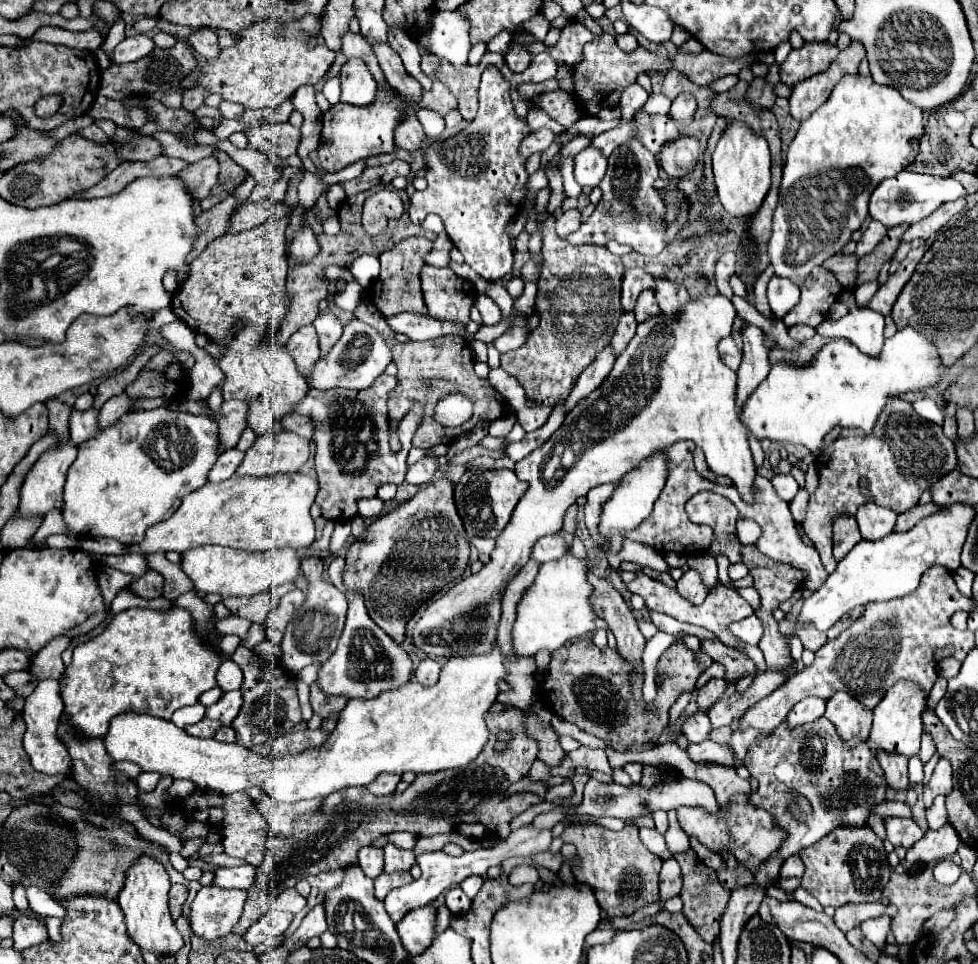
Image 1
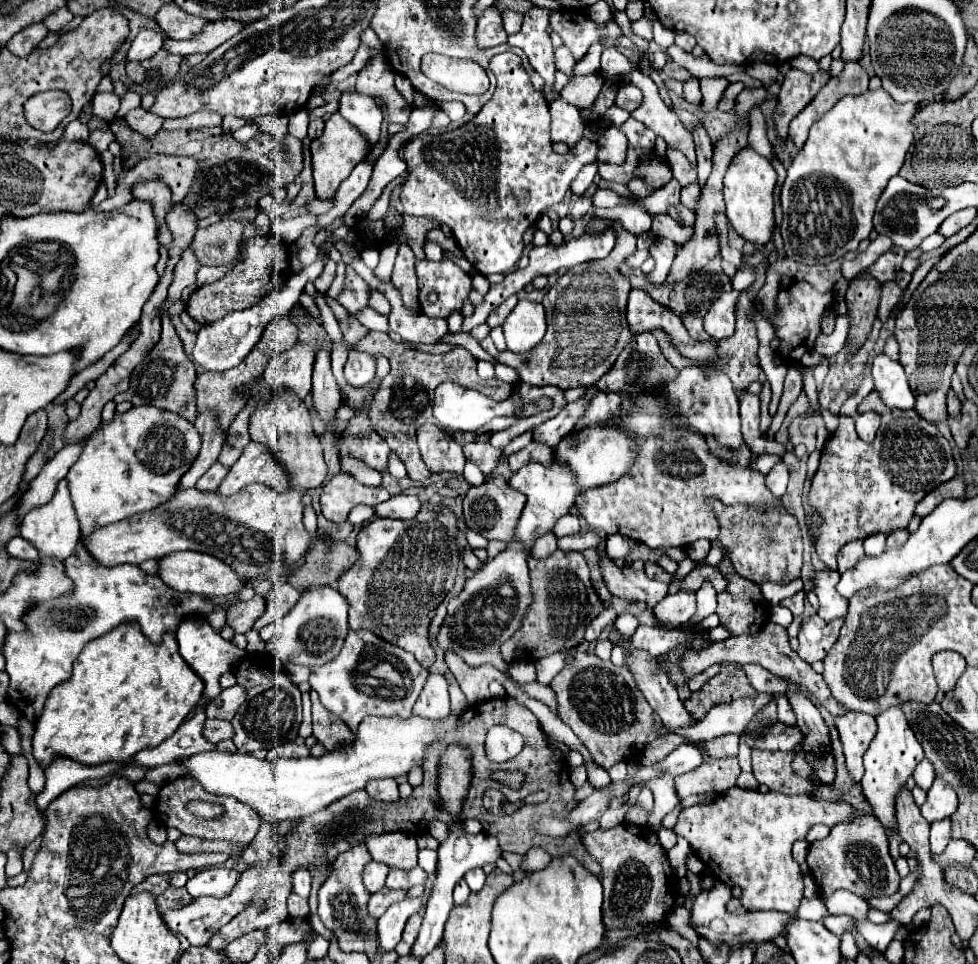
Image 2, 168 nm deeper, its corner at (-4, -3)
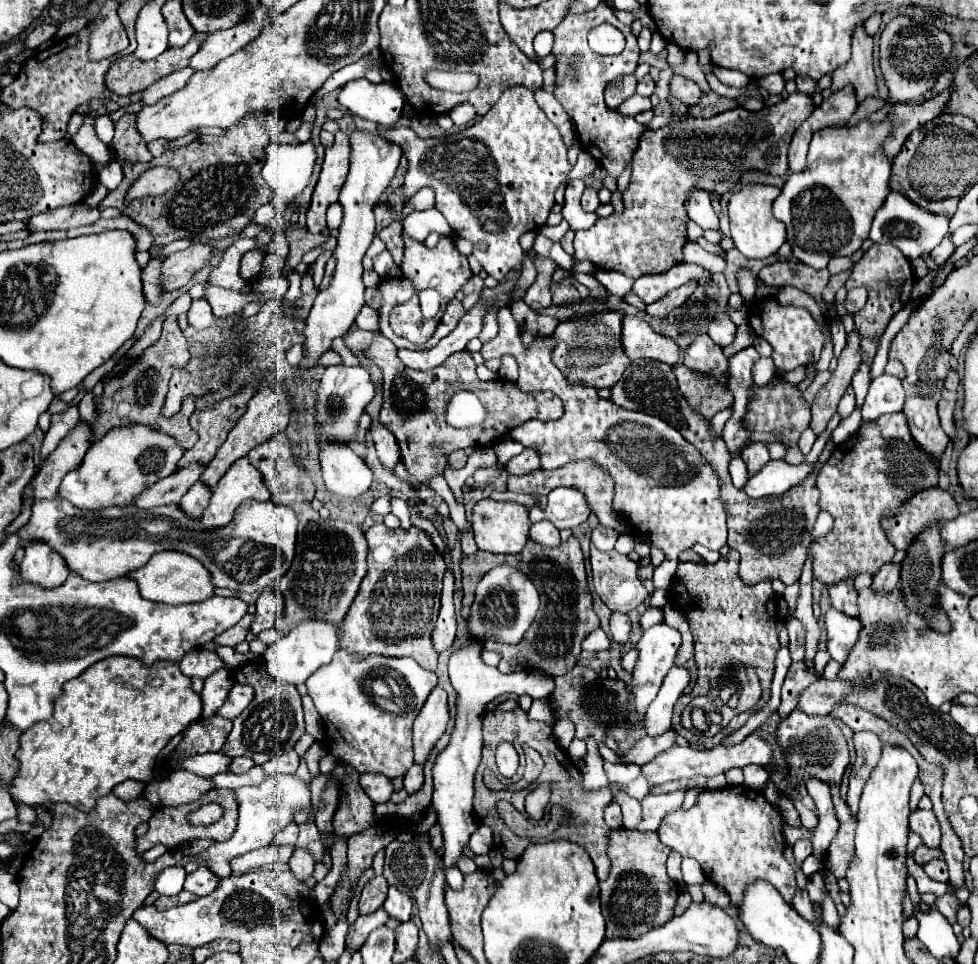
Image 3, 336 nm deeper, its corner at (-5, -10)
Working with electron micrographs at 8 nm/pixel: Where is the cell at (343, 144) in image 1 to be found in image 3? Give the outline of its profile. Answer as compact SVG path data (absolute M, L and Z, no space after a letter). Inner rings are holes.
M345 132L335 134L335 144L325 148L325 162L315 186L309 210L307 210L307 230L317 234L325 230L325 210L329 204L337 202L347 174L347 142Z

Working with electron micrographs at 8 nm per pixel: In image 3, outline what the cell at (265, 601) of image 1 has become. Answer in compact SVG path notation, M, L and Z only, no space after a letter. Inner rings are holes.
M251 614L243 616L235 626L231 626L231 628L225 630L223 634L219 634L213 642L215 642L217 646L237 646L239 642L245 640L245 636L247 636L247 632L249 632L249 624L251 624L251 620L253 620Z

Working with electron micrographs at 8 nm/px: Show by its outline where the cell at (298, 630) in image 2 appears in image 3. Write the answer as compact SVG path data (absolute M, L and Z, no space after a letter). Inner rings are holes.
M307 620L303 624L297 624L289 634L279 638L275 644L267 646L267 652L263 654L267 672L283 684L303 684L317 668L331 662L333 654L339 650L339 636L337 628L333 624L323 624L315 620Z

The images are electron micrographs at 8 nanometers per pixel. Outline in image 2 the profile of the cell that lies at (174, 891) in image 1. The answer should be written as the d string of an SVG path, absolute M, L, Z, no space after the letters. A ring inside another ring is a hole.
M170 887L170 889L166 889L162 895L158 895L156 905L158 905L158 911L160 911L160 913L166 913L168 909L180 909L180 907L184 907L184 905L188 905L190 901L192 901L192 895L190 895L186 889Z

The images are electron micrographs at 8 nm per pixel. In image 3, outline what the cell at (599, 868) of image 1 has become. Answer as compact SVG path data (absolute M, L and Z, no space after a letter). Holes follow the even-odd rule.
M625 828L611 832L609 848L607 848L607 854L611 858L611 872L605 882L599 882L601 908L603 908L603 916L607 920L607 940L611 940L611 938L639 938L639 936L647 934L649 930L667 924L673 918L673 906L679 896L679 884L673 882L665 870L665 860L669 856L669 852L671 852L671 848L667 848L659 842L657 832L645 834L645 832L631 832ZM673 888L675 888L675 902L673 902ZM623 920L625 922L631 920L633 924L625 928Z

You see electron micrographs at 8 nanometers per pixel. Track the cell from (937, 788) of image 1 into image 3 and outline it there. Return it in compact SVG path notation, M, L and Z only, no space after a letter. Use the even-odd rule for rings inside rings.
M915 810L909 816L909 830L919 834L927 848L939 848L941 830L939 830L939 822L933 810Z

